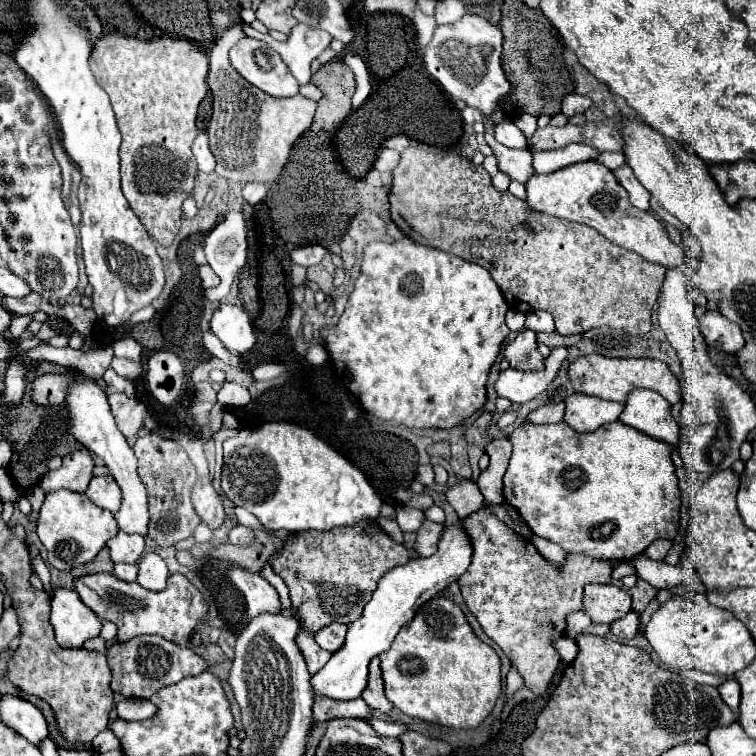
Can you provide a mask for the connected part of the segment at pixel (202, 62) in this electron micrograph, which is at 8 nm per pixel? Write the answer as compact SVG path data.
M107 34L93 46L91 70L101 88L109 94L119 130L123 134L119 148L123 194L131 210L139 216L141 224L147 226L151 238L155 238L161 246L171 246L181 228L181 204L191 194L197 174L197 162L191 152L191 144L199 132L195 124L197 110L209 90L209 58L199 44L177 36L141 40L137 36Z

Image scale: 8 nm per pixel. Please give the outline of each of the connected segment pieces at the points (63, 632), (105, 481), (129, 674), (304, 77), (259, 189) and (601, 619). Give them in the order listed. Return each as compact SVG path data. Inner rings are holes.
M55 588L51 598L49 622L55 630L55 640L65 648L79 648L87 638L99 636L101 620L89 610L79 594L69 588Z
M93 476L85 494L89 496L91 502L113 514L121 506L121 488L113 476Z
M137 636L129 642L115 642L107 650L107 662L113 672L111 688L125 698L151 698L157 690L185 676L197 676L207 668L207 662L191 648L177 646L161 636Z
M247 23L244 32L248 37L265 41L275 52L279 52L279 56L287 62L289 70L299 80L299 84L307 84L311 80L311 70L309 70L311 62L325 48L329 48L333 40L324 30L312 28L307 24L297 24L287 42L277 42L268 33L260 33Z
M253 182L253 184L245 184L243 188L243 198L249 202L249 204L259 204L267 194L267 184L259 184L259 182Z
M587 584L583 590L583 610L597 624L611 624L631 610L631 596L615 584Z

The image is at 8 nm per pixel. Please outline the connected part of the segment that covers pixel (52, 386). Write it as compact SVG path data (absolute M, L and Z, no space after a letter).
M41 374L31 380L31 400L41 408L61 406L65 400L65 380L57 374Z

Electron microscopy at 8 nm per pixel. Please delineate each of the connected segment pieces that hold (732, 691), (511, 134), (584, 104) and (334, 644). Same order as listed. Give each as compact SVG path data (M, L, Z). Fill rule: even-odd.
M727 680L727 682L723 682L723 684L719 686L719 694L721 694L721 698L725 700L725 704L727 704L733 712L737 712L739 702L741 702L739 682L737 682L737 680Z
M511 120L497 124L493 130L495 130L495 140L501 142L503 146L507 146L507 148L527 148L527 140L525 140L523 132Z
M569 94L563 100L563 114L565 116L575 116L575 114L583 114L587 108L591 106L591 100L587 96L581 94Z
M333 622L333 624L321 628L321 630L315 634L315 642L317 642L321 648L333 652L333 650L339 650L339 648L343 646L345 634L347 634L347 626L345 626L345 624L339 624L339 622Z

